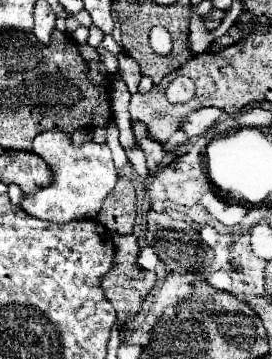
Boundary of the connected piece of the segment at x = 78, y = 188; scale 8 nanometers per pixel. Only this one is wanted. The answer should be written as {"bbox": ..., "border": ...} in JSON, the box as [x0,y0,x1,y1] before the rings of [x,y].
{"bbox":[20,130,118,224],"border":[[[50,130],[34,138],[32,152],[48,164],[48,168],[52,170],[52,180],[48,186],[32,194],[22,194],[20,208],[24,208],[24,212],[34,218],[56,224],[66,224],[82,218],[96,218],[104,198],[112,192],[118,180],[108,144],[84,142],[82,146],[74,146],[66,132]]]}

